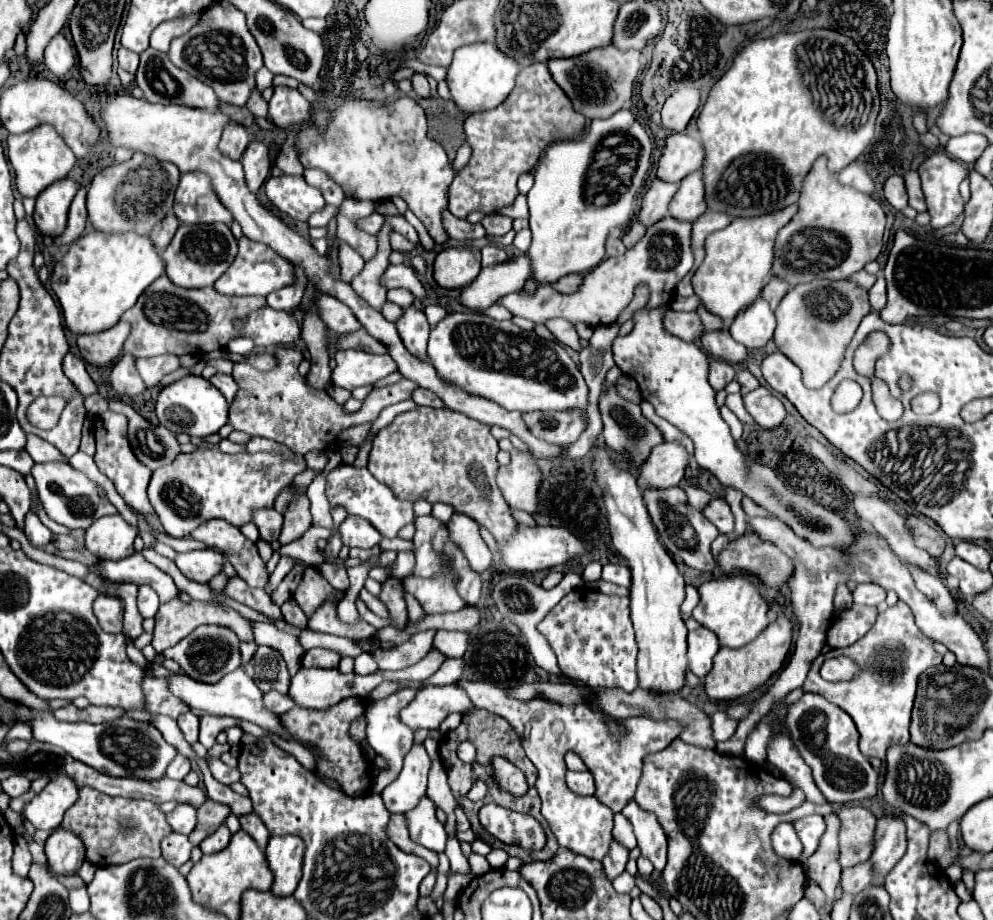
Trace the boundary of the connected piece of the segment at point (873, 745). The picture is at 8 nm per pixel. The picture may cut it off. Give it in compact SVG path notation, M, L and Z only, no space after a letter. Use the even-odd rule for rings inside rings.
M898 602L896 606L888 608L886 612L878 614L876 624L872 630L858 640L856 644L842 648L842 650L830 650L826 654L820 654L814 664L810 666L808 678L802 684L804 692L818 692L830 704L836 704L842 708L856 724L860 732L860 752L866 758L880 758L884 760L886 748L894 744L906 744L910 740L910 712L914 704L916 694L916 680L918 676L928 670L930 666L938 666L942 662L942 656L932 648L932 640L922 634L922 630L916 626L914 616L910 608L906 608L904 602ZM832 656L848 656L854 662L862 664L862 674L850 682L826 682L820 678L820 666L826 658Z

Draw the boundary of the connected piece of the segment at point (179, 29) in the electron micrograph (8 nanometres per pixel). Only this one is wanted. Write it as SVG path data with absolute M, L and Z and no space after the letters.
M178 18L178 20L168 20L168 22L162 22L150 36L150 46L154 50L162 50L166 52L170 48L170 42L180 36L180 34L186 34L194 24L198 22L198 18Z

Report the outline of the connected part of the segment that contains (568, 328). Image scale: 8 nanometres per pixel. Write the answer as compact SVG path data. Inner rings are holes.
M548 320L546 322L546 328L558 338L560 344L576 350L576 352L582 352L582 344L580 344L580 336L574 328L574 324L566 322L566 320Z

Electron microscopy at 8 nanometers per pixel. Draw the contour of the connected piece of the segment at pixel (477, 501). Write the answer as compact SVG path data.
M418 406L402 412L394 422L382 428L370 450L368 470L378 482L390 486L402 500L430 500L446 502L474 518L480 526L488 528L496 540L506 540L516 530L516 520L510 516L510 506L502 498L494 474L498 442L490 434L490 426L472 420L450 408L424 408Z

